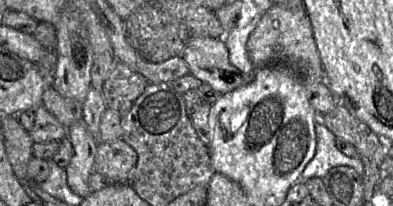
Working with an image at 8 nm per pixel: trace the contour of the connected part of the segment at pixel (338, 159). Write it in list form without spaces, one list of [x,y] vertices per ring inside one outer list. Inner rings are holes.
[[[320,118],[316,122],[315,133],[317,137],[315,155],[304,168],[299,181],[306,181],[312,177],[322,178],[331,168],[340,165],[350,166],[363,176],[364,167],[359,156],[349,157],[343,154],[336,147],[336,136],[325,126]]]

